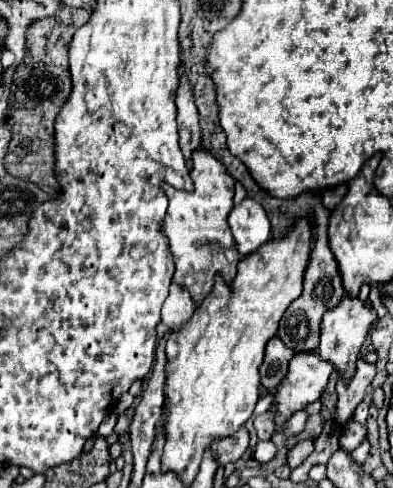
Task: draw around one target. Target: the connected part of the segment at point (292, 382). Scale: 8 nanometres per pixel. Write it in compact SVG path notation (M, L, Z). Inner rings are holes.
M318 352L296 354L288 362L288 374L278 384L272 400L272 406L276 408L276 430L282 430L292 414L304 410L322 396L332 372L334 368L328 362L322 362Z

